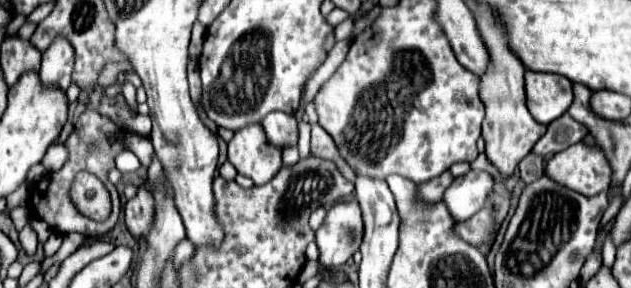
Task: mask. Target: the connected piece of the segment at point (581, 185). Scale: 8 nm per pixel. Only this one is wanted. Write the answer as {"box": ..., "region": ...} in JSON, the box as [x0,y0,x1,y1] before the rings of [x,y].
{"box":[546,142,610,196],"region":[[[584,142],[554,154],[546,164],[546,176],[550,176],[550,180],[584,196],[606,192],[610,186],[610,174],[610,164],[602,150],[598,146],[588,148]]]}

